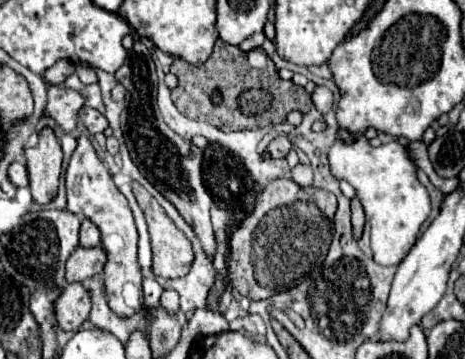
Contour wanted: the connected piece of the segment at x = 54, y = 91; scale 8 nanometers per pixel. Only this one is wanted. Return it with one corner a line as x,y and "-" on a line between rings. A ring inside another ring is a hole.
51,85
49,87
49,101
45,111
59,123
61,129
73,131
77,127
77,113
85,105
85,97
69,87

